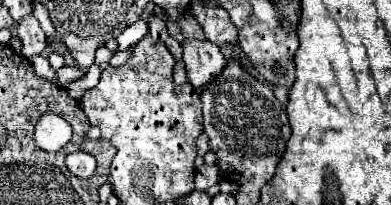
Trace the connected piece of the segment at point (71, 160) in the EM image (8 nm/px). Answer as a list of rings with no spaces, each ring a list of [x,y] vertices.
[[[77,151],[69,154],[66,157],[66,165],[80,179],[92,177],[92,171],[96,171],[96,167],[98,167],[96,157],[92,153],[86,153],[86,151]]]

